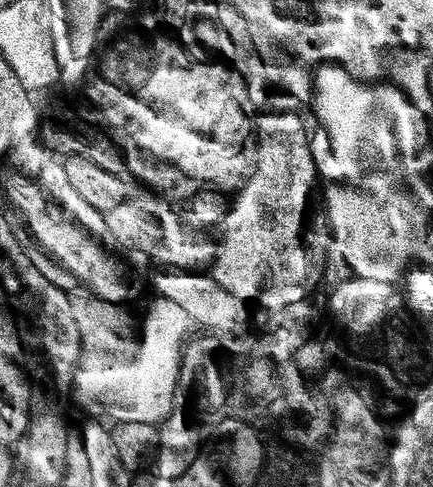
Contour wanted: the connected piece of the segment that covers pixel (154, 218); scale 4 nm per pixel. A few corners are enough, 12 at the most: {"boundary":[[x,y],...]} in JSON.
{"boundary":[[149,192],[104,211],[118,247],[165,268],[208,267],[214,239]]}

